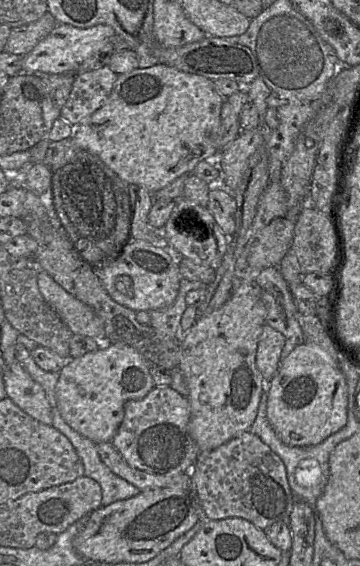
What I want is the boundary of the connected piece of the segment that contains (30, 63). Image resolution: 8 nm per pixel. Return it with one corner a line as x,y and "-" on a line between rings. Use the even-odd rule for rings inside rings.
57,23
53,30
23,57
21,72
76,73
77,68
114,35
114,29
105,24
90,28
77,28
70,24

